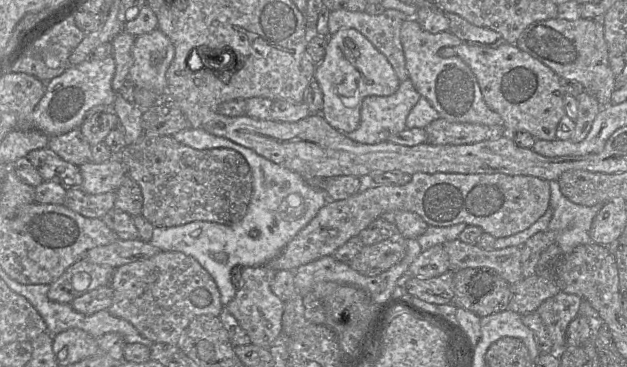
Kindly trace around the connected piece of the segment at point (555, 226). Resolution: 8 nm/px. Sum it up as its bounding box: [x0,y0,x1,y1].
[494,180,604,254]

